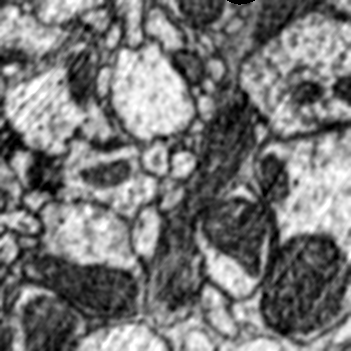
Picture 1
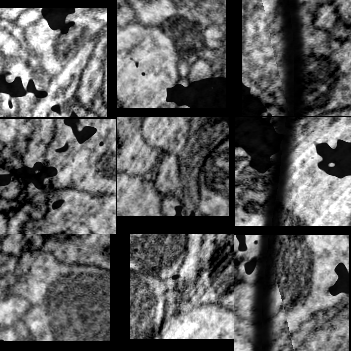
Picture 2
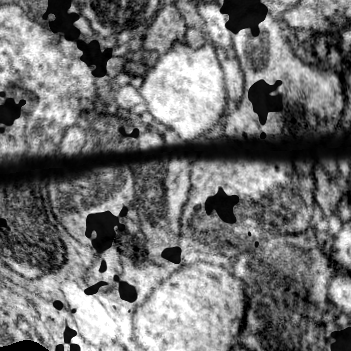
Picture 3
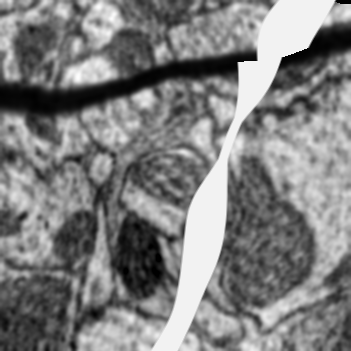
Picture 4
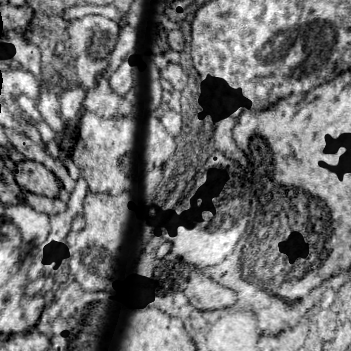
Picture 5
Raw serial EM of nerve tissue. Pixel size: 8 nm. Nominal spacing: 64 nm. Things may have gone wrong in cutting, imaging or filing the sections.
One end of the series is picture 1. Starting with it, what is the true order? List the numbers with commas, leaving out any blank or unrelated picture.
1, 3, 5, 2, 4

